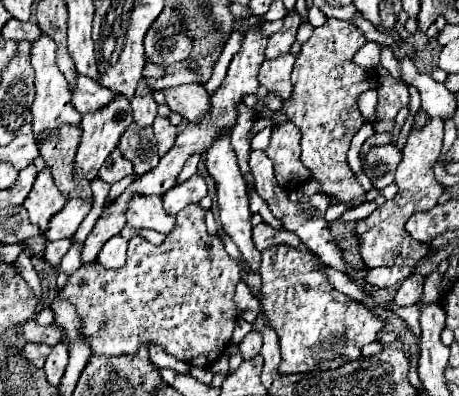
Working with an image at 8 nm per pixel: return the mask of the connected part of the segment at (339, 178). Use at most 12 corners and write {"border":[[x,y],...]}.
{"border":[[328,18],[296,56],[282,114],[322,192],[362,204],[346,162],[356,100],[362,32]]}

